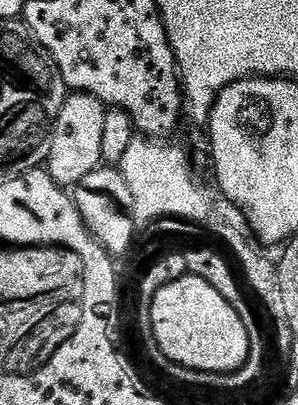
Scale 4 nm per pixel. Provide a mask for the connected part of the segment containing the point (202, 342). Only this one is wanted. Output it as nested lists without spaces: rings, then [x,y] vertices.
[[[185,273],[178,280],[159,287],[151,305],[152,325],[154,337],[161,346],[162,352],[170,361],[188,367],[192,371],[218,371],[227,373],[238,371],[248,360],[248,351],[251,349],[251,341],[245,325],[242,325],[242,317],[234,313],[234,309],[227,303],[226,297],[214,289],[202,277]]]

